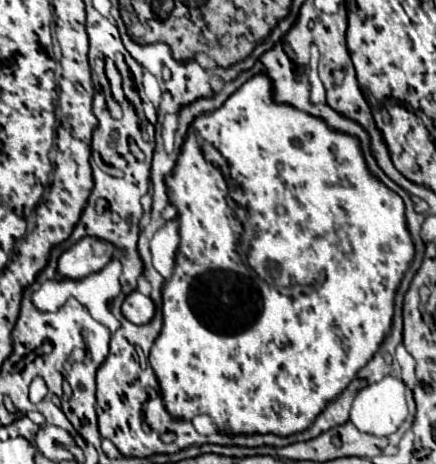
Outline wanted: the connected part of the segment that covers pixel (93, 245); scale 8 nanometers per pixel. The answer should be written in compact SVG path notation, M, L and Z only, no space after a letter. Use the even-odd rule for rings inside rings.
M84 237L58 257L60 279L84 279L106 267L114 255L114 245L96 237Z

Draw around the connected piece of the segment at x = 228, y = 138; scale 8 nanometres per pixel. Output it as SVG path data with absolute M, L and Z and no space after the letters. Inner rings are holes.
M266 74L252 75L242 87L238 87L222 103L222 107L218 107L214 113L204 113L192 121L192 127L198 131L198 137L202 137L208 144L216 145L220 155L228 162L230 175L234 183L238 185L238 195L234 197L234 201L246 209L246 217L254 225L256 235L250 241L248 267L242 263L238 255L238 239L240 239L242 227L226 203L226 195L228 195L226 181L220 169L204 159L200 143L196 141L194 135L188 135L188 141L184 141L184 145L180 147L180 155L178 155L178 161L172 173L164 177L170 203L176 207L180 245L178 245L176 267L172 271L172 277L162 287L162 329L150 349L150 367L154 369L154 375L160 383L162 403L172 419L192 421L196 415L210 415L218 427L218 433L226 433L226 435L274 433L280 437L288 437L288 435L306 431L314 423L314 417L318 417L318 413L322 413L322 409L330 401L334 401L334 397L338 397L342 389L346 389L348 383L356 377L356 373L374 357L374 353L378 351L378 347L390 333L396 289L414 259L414 241L406 227L404 201L400 195L396 195L392 189L388 189L382 181L378 181L378 177L374 177L368 171L358 139L342 131L326 127L322 119L310 117L308 113L302 113L300 109L294 109L292 105L278 105L272 99L272 91L274 91L272 87L274 85ZM276 207L284 207L284 213L278 215ZM294 235L298 235L298 241L292 239Z

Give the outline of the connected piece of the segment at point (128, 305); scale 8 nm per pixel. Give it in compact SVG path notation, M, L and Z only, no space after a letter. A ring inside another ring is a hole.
M132 291L124 303L122 303L122 315L130 321L130 323L136 323L136 325L142 325L142 323L148 323L154 315L154 303L148 295L142 295L140 291Z

